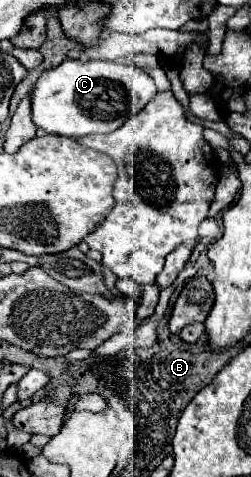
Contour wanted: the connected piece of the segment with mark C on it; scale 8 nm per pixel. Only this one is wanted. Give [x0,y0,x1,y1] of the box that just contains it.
[32,61,156,137]

